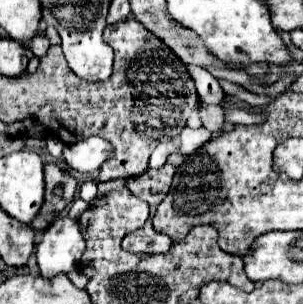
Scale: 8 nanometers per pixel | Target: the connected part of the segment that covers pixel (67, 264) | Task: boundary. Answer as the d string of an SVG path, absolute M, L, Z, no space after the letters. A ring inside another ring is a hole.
M59 217L47 227L41 241L37 243L37 263L41 277L51 279L59 273L71 273L79 267L85 239L75 219Z

